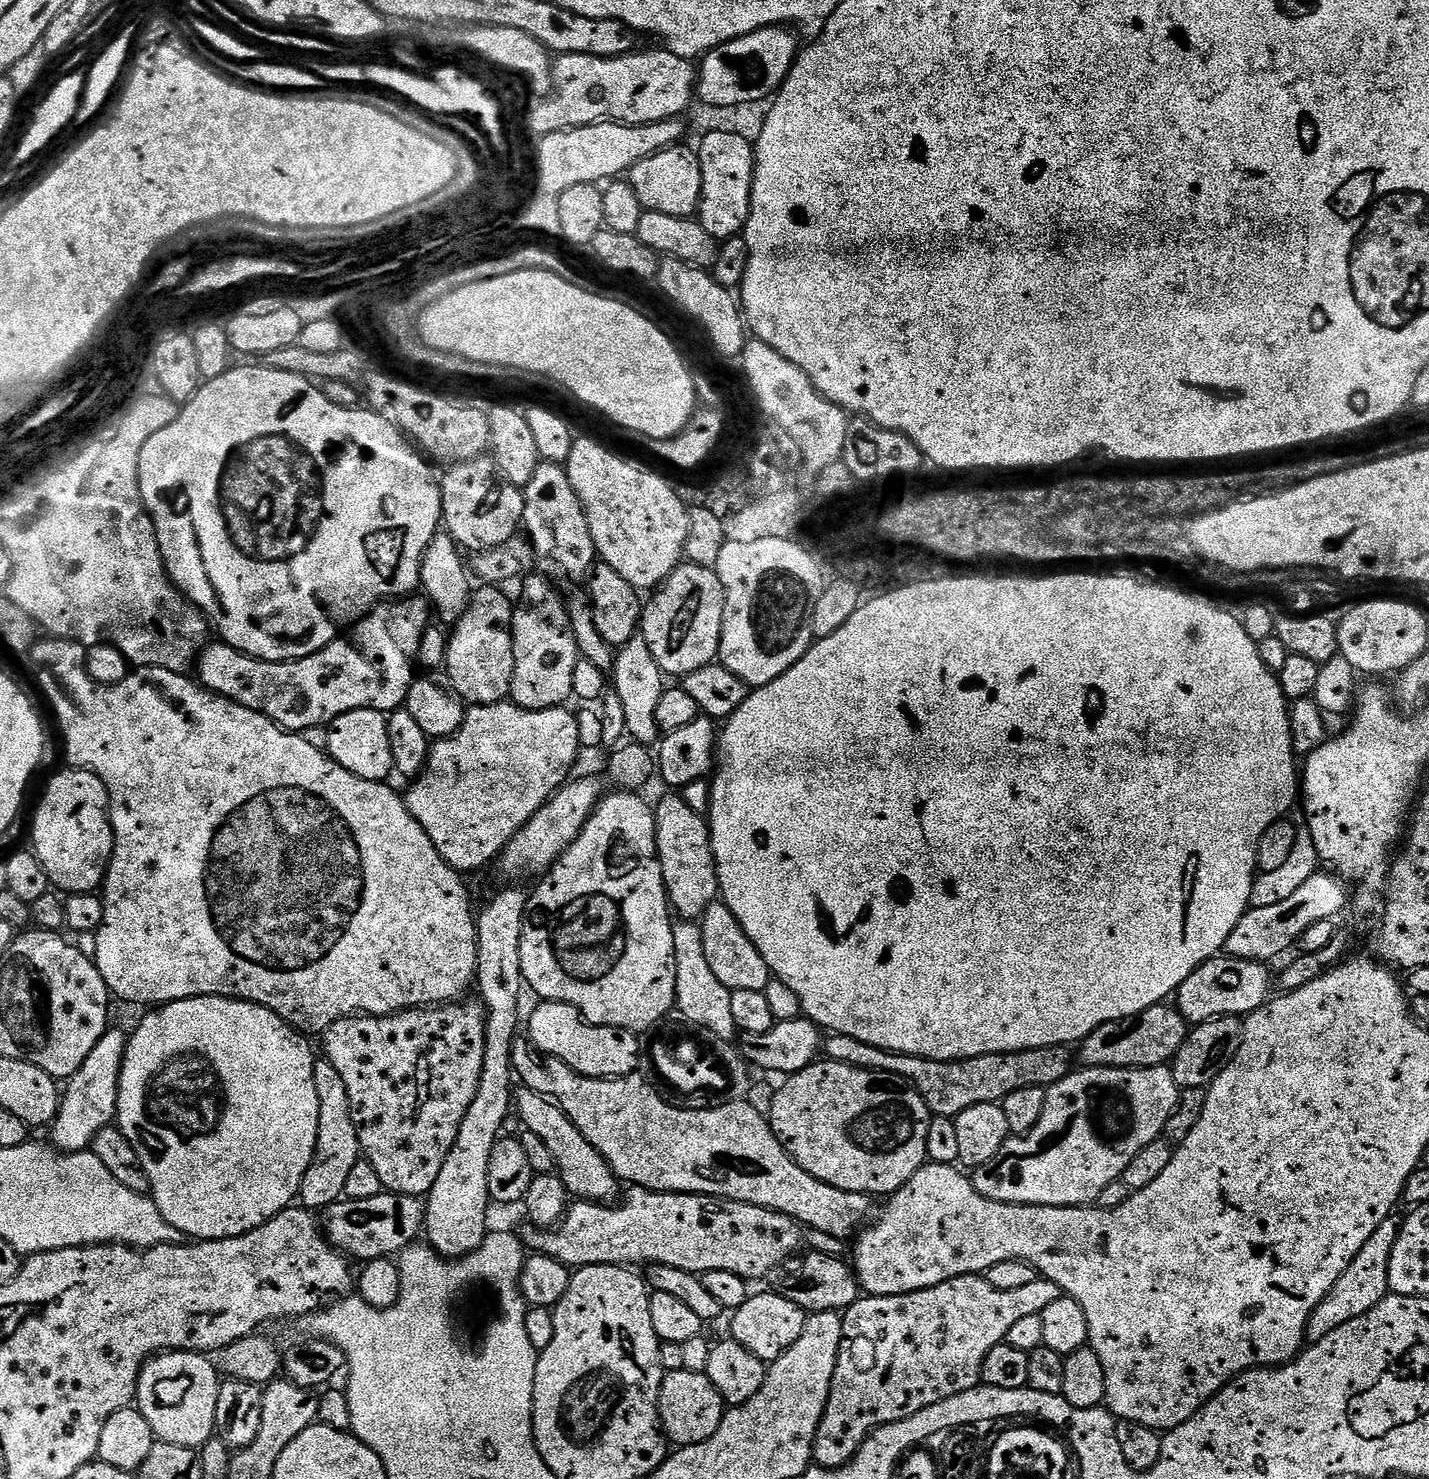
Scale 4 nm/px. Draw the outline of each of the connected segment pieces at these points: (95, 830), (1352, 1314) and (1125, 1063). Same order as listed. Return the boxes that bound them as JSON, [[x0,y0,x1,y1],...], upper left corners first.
[[31,770,115,894],[1306,1218,1402,1344],[1090,1002,1190,1068]]

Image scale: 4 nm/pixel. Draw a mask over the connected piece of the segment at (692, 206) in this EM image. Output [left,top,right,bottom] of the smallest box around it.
[626,143,702,218]

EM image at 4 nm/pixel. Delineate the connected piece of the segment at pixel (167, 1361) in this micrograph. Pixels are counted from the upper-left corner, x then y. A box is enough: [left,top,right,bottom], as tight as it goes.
[135,1352,222,1450]

